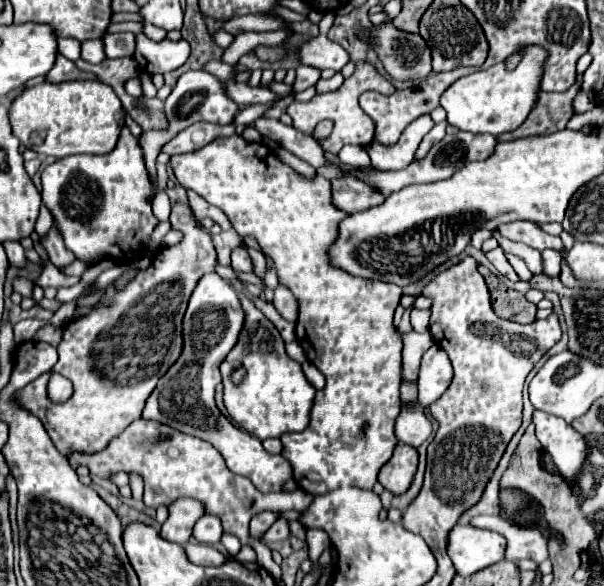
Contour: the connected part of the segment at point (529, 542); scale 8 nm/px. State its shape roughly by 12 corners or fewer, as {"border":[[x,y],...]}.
{"border":[[500,516],[472,524],[508,540],[506,560],[548,560],[548,540],[536,528],[520,528]]}

